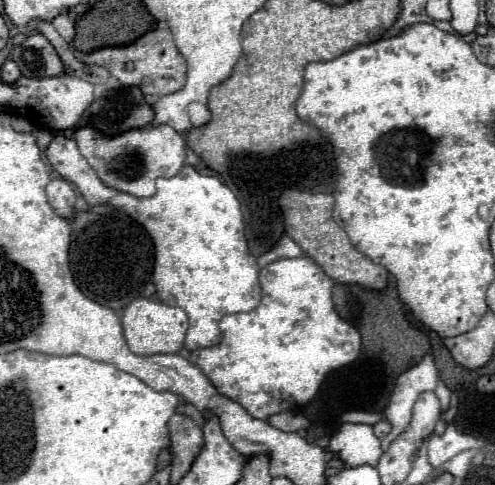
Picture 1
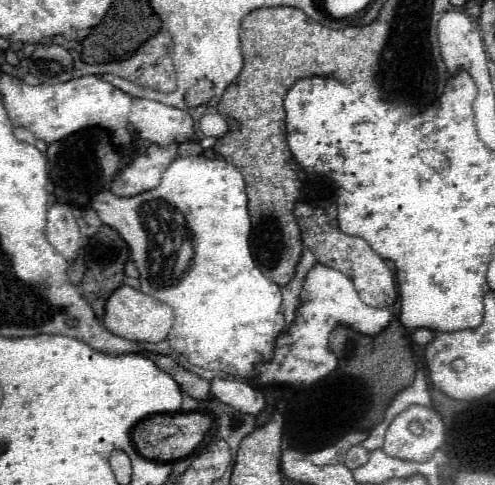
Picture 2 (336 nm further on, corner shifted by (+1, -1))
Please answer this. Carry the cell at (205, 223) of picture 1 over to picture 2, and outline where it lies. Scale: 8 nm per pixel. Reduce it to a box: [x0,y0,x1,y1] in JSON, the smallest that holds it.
[91,156,285,378]

